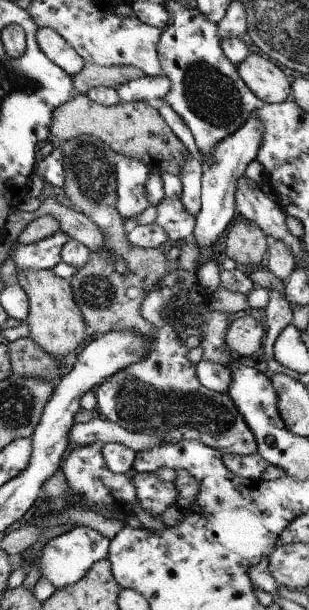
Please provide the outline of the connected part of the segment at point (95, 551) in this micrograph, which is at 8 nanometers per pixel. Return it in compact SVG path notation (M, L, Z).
M76 526L58 537L43 542L39 555L39 577L49 581L53 589L61 589L77 583L87 574L93 563L107 559L109 539L97 533L91 527Z

